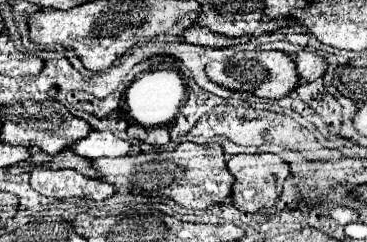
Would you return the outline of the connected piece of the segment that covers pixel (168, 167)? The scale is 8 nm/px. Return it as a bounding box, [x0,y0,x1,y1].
[93,142,233,210]

